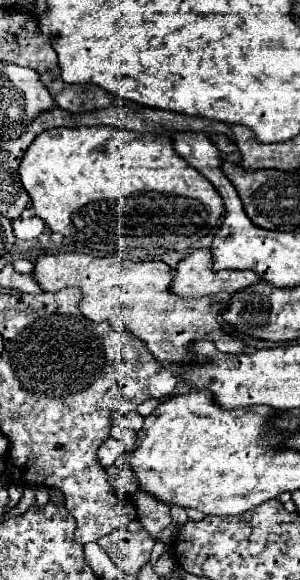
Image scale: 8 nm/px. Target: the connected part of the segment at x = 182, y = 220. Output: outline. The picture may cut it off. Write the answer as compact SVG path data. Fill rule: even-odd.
M89 126L89 128L51 128L51 130L45 130L41 136L37 136L29 150L25 152L25 158L21 160L21 170L19 170L19 176L21 176L21 182L25 186L25 190L29 192L31 196L31 206L35 210L35 216L43 218L45 224L53 230L53 232L59 232L63 234L65 238L69 238L71 242L83 242L83 246L87 246L89 250L95 250L95 252L107 252L107 254L131 254L135 258L141 258L141 260L151 260L159 254L165 254L165 252L171 252L171 250L187 250L191 248L193 244L193 230L197 230L197 238L203 236L203 224L195 226L193 228L193 222L213 222L213 228L219 224L219 218L223 216L223 200L219 196L219 192L215 190L215 186L205 178L201 176L193 166L189 166L175 150L173 150L173 142L169 142L169 136L167 140L157 140L153 136L147 136L147 138L141 138L139 134L135 132L129 132L129 130L123 130L123 128L115 128L115 126Z

